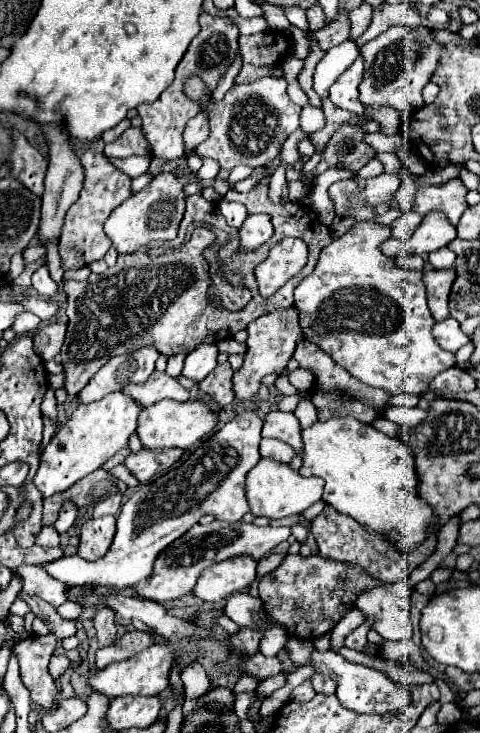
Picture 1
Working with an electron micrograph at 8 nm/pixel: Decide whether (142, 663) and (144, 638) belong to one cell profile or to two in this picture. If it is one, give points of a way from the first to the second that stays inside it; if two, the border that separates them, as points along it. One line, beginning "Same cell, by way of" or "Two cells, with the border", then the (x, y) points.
Two cells, with the border (97, 670), (102, 670), (112, 663), (135, 657), (153, 644)

